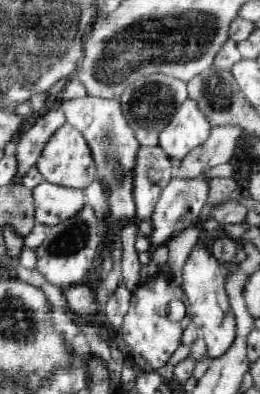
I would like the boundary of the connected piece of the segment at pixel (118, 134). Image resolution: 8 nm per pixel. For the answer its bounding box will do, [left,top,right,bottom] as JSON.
[58,97,140,223]

